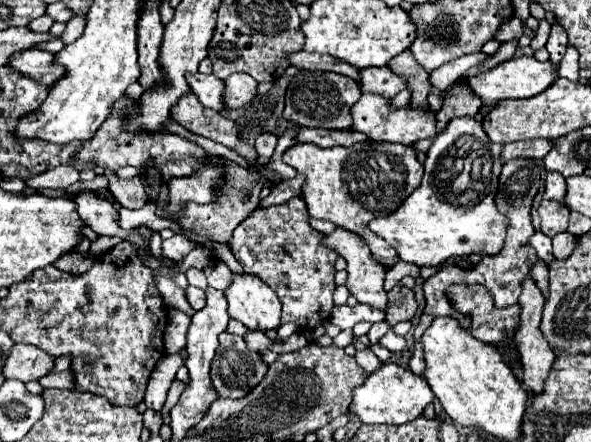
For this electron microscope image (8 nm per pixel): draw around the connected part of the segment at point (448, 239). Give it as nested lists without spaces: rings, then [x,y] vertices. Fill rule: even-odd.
[[[454,118],[444,134],[434,138],[434,144],[428,150],[424,162],[422,184],[402,202],[402,206],[392,212],[392,216],[374,218],[372,231],[384,238],[404,262],[418,266],[438,266],[448,258],[468,256],[472,262],[478,262],[486,254],[496,254],[506,238],[506,218],[496,210],[494,196],[498,190],[498,178],[502,170],[500,160],[502,144],[492,144],[484,128],[474,118]]]

